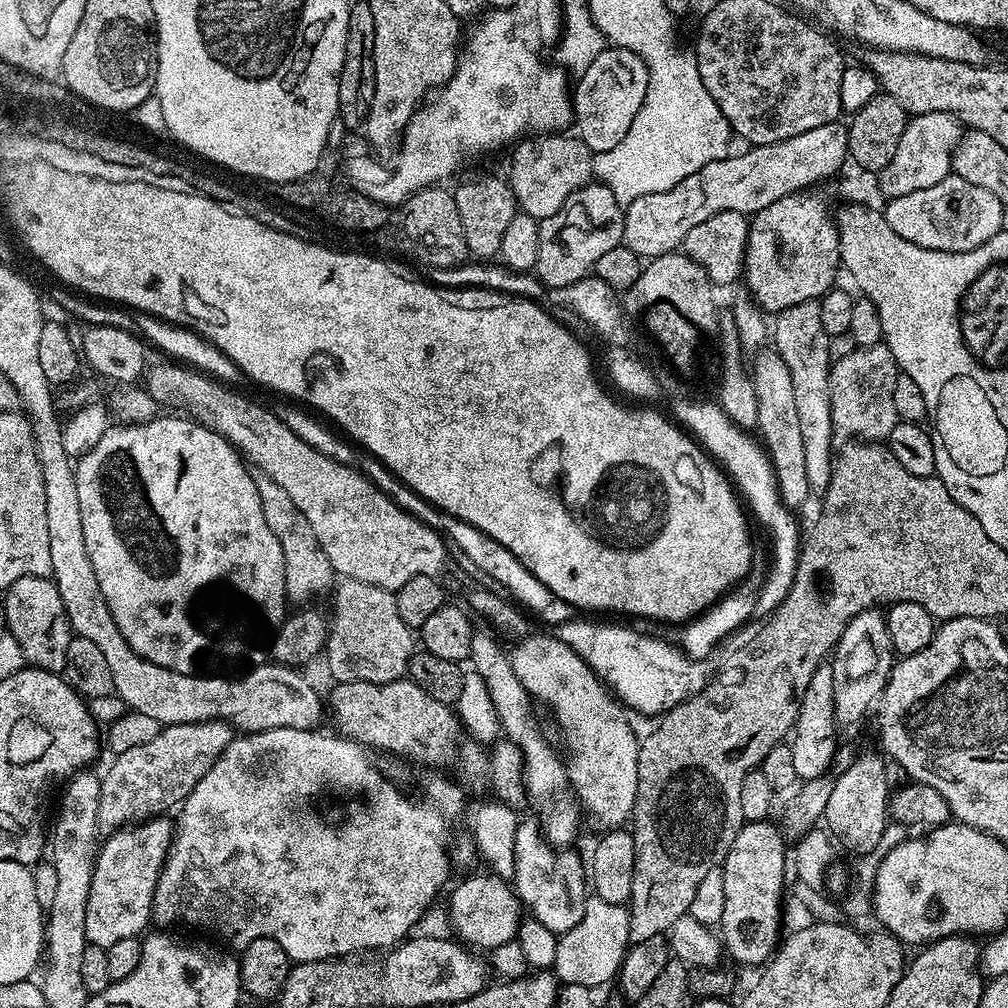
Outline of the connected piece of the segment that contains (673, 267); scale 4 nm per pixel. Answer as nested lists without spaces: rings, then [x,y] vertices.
[[[677,250],[653,256],[641,267],[638,282],[634,282],[634,286],[630,286],[630,290],[623,293],[622,307],[629,317],[636,318],[652,303],[668,302],[698,329],[715,329],[718,315],[716,316],[716,296],[712,291],[714,285],[706,270],[702,270],[702,266],[684,255],[683,251]]]

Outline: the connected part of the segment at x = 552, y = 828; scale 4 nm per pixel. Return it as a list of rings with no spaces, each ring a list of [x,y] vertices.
[[[477,631],[472,638],[471,667],[482,678],[486,690],[492,699],[496,718],[500,721],[503,735],[513,744],[519,744],[524,754],[524,786],[529,801],[540,807],[539,823],[549,844],[553,846],[568,846],[576,836],[576,812],[572,809],[573,801],[564,797],[564,791],[569,791],[568,770],[564,761],[550,745],[544,741],[542,733],[536,729],[532,716],[528,713],[530,697],[527,690],[518,682],[512,669],[512,662],[507,651],[500,649],[501,641],[495,635]]]

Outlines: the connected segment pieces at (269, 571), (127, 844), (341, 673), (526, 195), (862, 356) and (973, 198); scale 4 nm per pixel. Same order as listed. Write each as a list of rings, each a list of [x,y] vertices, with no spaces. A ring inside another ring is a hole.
[[[157,415],[155,418],[140,424],[140,432],[136,432],[136,444],[132,444],[133,460],[144,468],[144,476],[140,476],[140,484],[131,484],[132,496],[126,494],[124,513],[125,523],[121,523],[123,532],[120,536],[91,536],[88,557],[90,566],[94,566],[94,578],[98,578],[98,586],[102,590],[102,598],[106,598],[106,606],[110,606],[114,622],[126,638],[126,642],[144,660],[154,662],[163,668],[175,672],[192,672],[208,655],[213,652],[224,660],[236,660],[244,656],[260,640],[260,635],[269,628],[275,629],[285,619],[286,574],[282,562],[282,546],[278,538],[274,538],[270,526],[266,526],[266,518],[262,518],[262,498],[258,498],[256,476],[248,473],[249,465],[245,457],[215,428],[197,422],[195,419],[183,420],[180,416]]]
[[[167,815],[154,816],[150,820],[122,828],[111,833],[108,840],[99,847],[96,865],[92,868],[90,898],[86,904],[86,938],[94,946],[109,948],[122,938],[140,936],[147,924],[152,920],[152,903],[158,886],[160,871],[164,868],[164,859],[168,856],[168,848],[172,845],[174,835],[173,821]]]
[[[347,578],[335,585],[335,592],[336,605],[332,608],[332,616],[330,612],[326,641],[328,672],[333,681],[385,684],[405,679],[414,653],[414,632],[402,622],[395,595],[382,586]]]
[[[544,134],[537,139],[540,140],[537,144],[525,139],[515,145],[512,169],[506,173],[506,179],[516,199],[517,209],[523,215],[539,221],[550,218],[550,214],[557,212],[566,198],[574,194],[574,190],[593,179],[593,152],[586,142],[580,140],[579,135],[564,135],[568,134]]]
[[[881,342],[869,348],[857,347],[846,358],[838,358],[831,365],[830,410],[832,431],[840,438],[855,438],[873,442],[887,441],[890,430],[897,424],[894,410],[894,382],[898,375],[896,359],[888,345]]]
[[[955,174],[938,182],[938,186],[914,190],[914,194],[888,200],[885,205],[882,211],[894,234],[902,234],[906,242],[914,242],[926,250],[969,252],[1005,227],[1005,205],[990,190],[982,190],[982,186],[974,186],[974,182],[966,182]]]

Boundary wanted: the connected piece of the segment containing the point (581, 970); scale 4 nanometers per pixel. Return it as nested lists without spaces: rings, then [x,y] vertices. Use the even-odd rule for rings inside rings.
[[[597,898],[585,899],[575,926],[557,939],[554,973],[564,984],[594,987],[599,983],[613,983],[628,952],[628,910],[623,904],[611,905]]]

